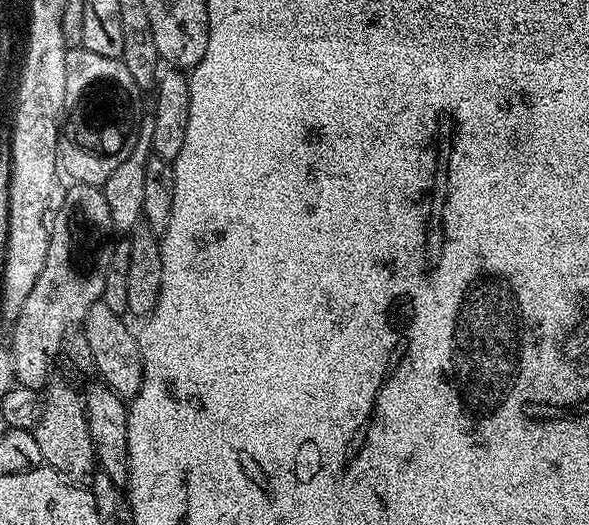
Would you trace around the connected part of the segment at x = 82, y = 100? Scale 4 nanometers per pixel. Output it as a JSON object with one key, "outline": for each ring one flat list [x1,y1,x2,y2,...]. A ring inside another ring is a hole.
{"outline":[[83,46,69,47,58,160,75,183,103,186,110,173,130,156,140,133,140,96,142,90,130,78,123,60,94,54]]}

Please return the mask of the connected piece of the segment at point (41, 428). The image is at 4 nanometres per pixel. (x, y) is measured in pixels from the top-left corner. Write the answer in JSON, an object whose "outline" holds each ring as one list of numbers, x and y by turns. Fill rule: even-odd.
{"outline":[[51,379,45,385,43,410,32,431,35,434,38,450,42,453,44,464,49,468,55,469,61,476,67,477,73,483,86,486,91,483,93,474,98,470,98,465,96,451,93,449,93,442,89,434,88,420,84,414,83,399,78,392,74,392,68,383,56,379]]}

